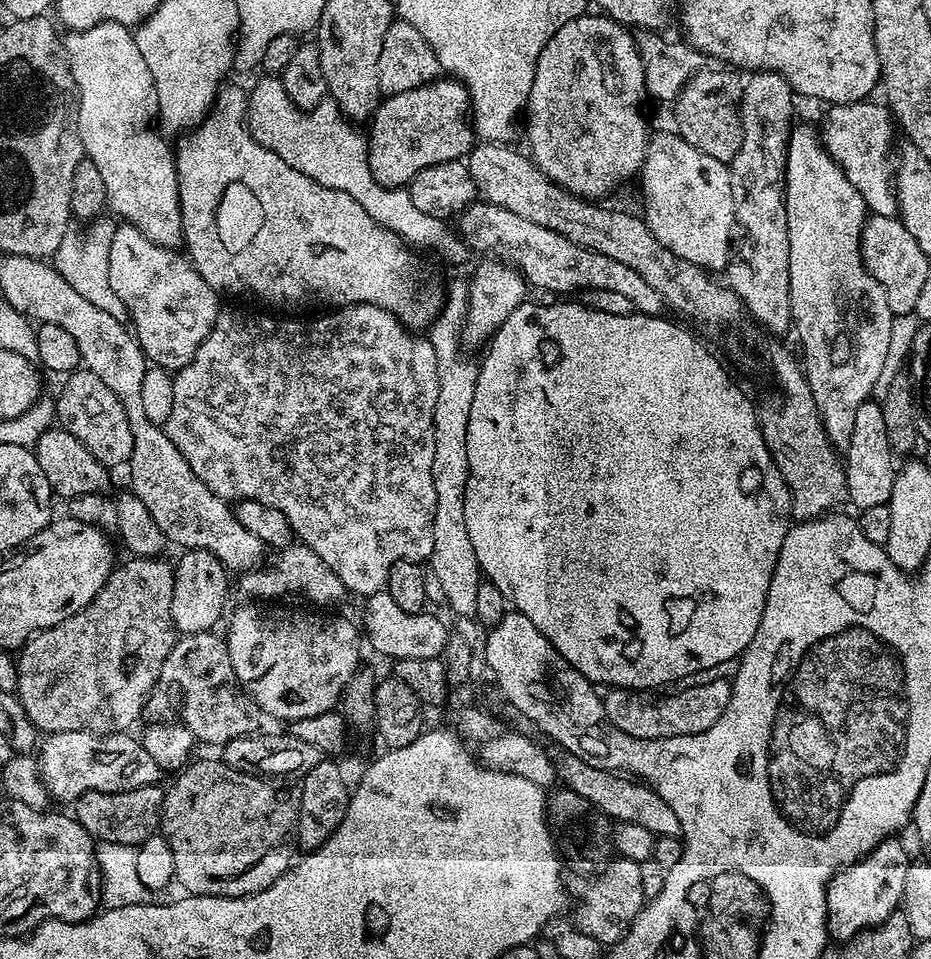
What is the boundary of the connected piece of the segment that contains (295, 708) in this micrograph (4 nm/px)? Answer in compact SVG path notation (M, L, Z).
M244 602L240 609L232 616L232 621L228 624L228 632L226 631L226 639L228 642L228 653L230 654L230 666L234 666L234 674L238 678L240 687L251 696L252 701L255 702L256 707L260 709L261 713L272 716L277 716L280 720L291 722L298 718L314 718L314 714L326 714L333 711L341 703L344 690L352 678L354 678L357 671L362 667L360 661L360 640L362 644L362 632L359 627L357 629L344 616L323 616L323 611L308 610L312 612L283 612L282 609L276 608L273 612L263 612L259 608L259 603Z

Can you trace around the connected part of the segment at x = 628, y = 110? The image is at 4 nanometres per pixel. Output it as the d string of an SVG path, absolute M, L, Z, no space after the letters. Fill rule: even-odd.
M595 15L569 18L546 42L526 105L532 163L559 188L593 202L639 173L650 135L640 113L646 89L637 41L611 16ZM608 64L620 64L620 80Z

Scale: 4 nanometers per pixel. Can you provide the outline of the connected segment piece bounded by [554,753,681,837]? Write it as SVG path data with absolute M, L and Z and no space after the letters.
M570 753L570 758L555 757L555 767L559 775L564 778L566 788L576 792L582 798L589 801L592 806L600 807L608 816L613 816L613 821L628 821L638 823L649 829L657 837L681 835L680 819L678 814L659 794L652 791L647 783L633 778L631 775L624 776L619 771L599 769L597 765L589 764L582 757Z

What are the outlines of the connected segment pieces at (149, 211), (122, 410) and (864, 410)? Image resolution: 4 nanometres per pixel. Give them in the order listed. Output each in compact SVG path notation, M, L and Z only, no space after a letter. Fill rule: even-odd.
M106 21L86 30L71 31L64 43L79 94L80 142L85 155L95 162L102 173L109 209L122 216L123 221L142 230L155 244L173 250L181 247L184 223L175 153L154 127L158 114L157 87L154 86L149 64L138 50L133 31L119 22Z
M79 368L75 372L69 373L65 380L67 382L63 386L62 392L56 398L56 418L59 425L74 434L105 467L114 468L122 462L127 463L133 452L133 430L125 401L121 400L115 389L107 386L102 378L87 368Z
M869 398L865 404L858 406L858 414L854 414L854 434L850 438L846 449L846 496L849 496L860 510L879 504L888 504L891 498L894 467L892 468L892 456L894 449L888 441L886 430L886 418L882 414L882 403Z

